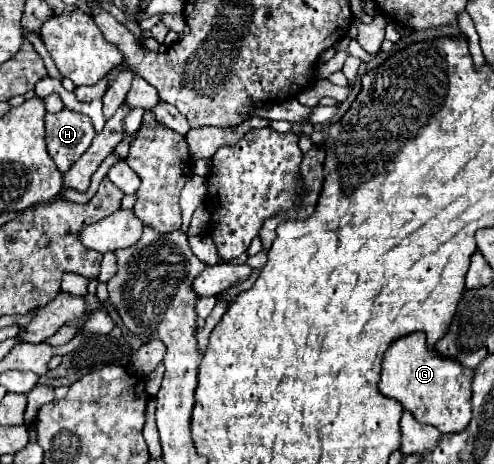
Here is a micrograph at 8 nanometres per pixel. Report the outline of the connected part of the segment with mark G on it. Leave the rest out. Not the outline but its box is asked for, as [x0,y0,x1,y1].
[378,331,474,433]

